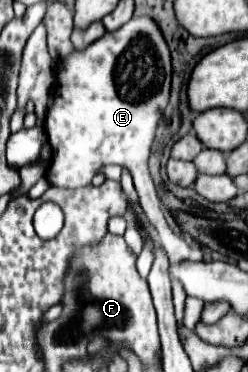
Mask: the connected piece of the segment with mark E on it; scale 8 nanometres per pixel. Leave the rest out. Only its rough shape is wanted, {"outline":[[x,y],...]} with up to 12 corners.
{"outline":[[130,19],[58,65],[50,185],[116,163],[170,263],[202,261],[148,173],[168,45]]}

